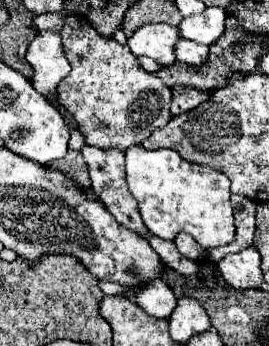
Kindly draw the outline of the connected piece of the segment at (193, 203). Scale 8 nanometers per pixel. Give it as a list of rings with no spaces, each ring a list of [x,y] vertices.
[[[136,145],[126,151],[126,177],[130,191],[138,201],[144,225],[160,239],[172,241],[180,231],[186,231],[204,249],[234,241],[236,227],[230,207],[230,183],[224,173],[188,163],[172,149],[148,151],[142,145]]]

